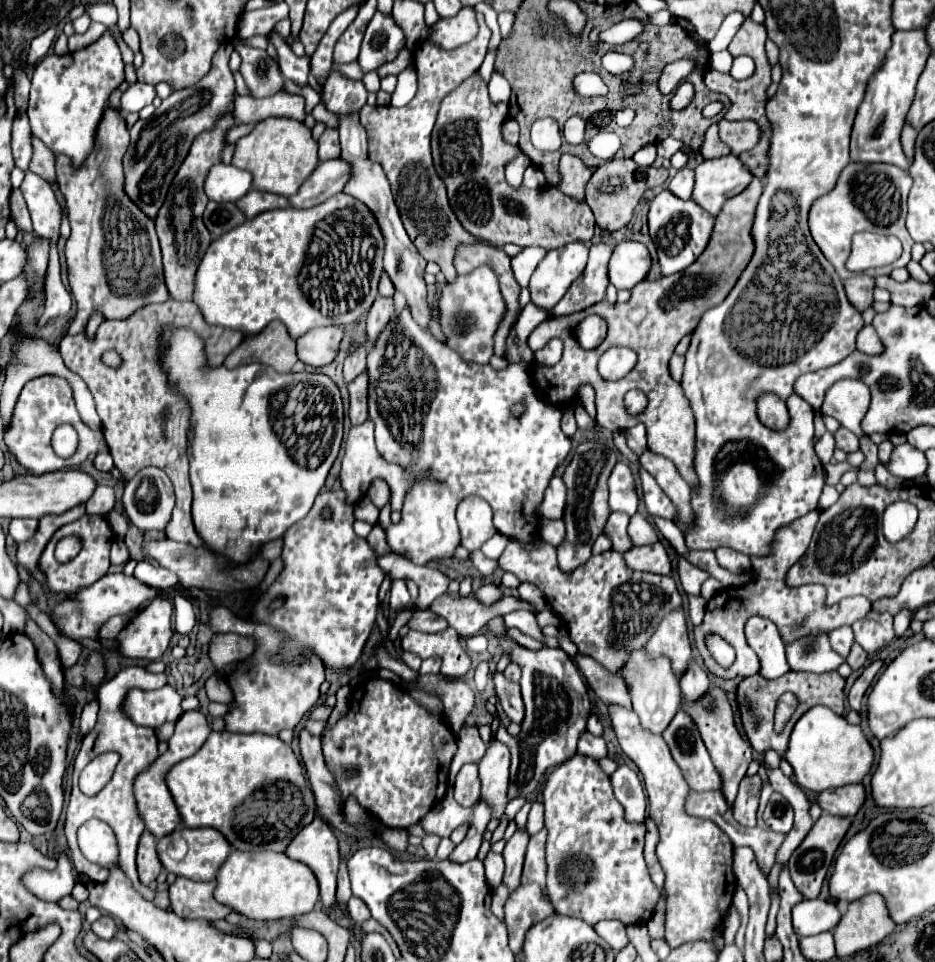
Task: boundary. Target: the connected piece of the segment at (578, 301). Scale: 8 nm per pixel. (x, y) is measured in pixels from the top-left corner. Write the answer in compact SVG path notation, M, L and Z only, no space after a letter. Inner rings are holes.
M606 242L592 244L590 260L588 260L584 274L572 284L566 296L556 304L556 308L552 310L552 316L574 314L606 298L606 288L610 284L608 282L608 258L612 256L612 250L614 246Z

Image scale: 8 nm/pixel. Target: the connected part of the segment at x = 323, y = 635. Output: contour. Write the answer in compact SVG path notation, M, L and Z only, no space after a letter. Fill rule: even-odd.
M328 490L318 494L312 510L306 514L304 520L296 522L290 526L290 530L284 534L284 550L282 550L282 562L284 568L278 574L278 578L272 582L272 586L260 596L260 600L254 604L250 620L260 622L260 624L270 624L272 628L280 630L286 634L284 646L270 654L270 662L278 666L294 666L296 660L300 660L304 650L310 650L320 658L320 662L326 668L332 668L336 672L340 670L350 670L358 658L362 656L362 648L376 624L376 610L378 610L378 590L384 580L384 570L378 566L378 554L374 548L370 548L366 538L356 536L352 530L354 524L354 514L352 514L352 504L346 502L344 490ZM322 506L332 508L332 518L322 520L320 512ZM278 594L286 596L286 604L274 612L268 610L268 604L272 598Z

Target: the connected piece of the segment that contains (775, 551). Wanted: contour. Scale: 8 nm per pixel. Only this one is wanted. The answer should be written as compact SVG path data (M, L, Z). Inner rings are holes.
M812 510L808 516L792 522L792 526L784 526L784 528L776 530L776 538L772 542L770 554L764 556L764 558L752 558L754 578L746 586L728 588L728 592L716 594L708 602L706 616L704 616L702 624L694 628L694 640L696 640L698 652L704 660L704 666L714 676L728 680L728 678L746 678L746 676L760 672L760 660L756 658L756 654L752 652L752 648L746 644L746 638L744 638L744 622L752 614L760 614L764 618L770 618L778 626L780 636L784 638L784 644L792 644L792 642L796 642L796 638L820 636L820 634L826 634L834 628L840 628L842 624L854 624L856 620L860 620L864 614L870 612L870 600L864 598L864 596L842 600L842 602L836 604L836 608L826 608L824 606L826 590L822 585L809 584L805 585L805 589L794 589L786 586L784 576L786 576L788 568L792 564L796 564L796 560L800 560L800 556L804 556L804 550L810 544L816 522L818 522L818 512ZM706 632L716 632L726 642L730 642L734 646L736 662L728 670L718 668L718 664L714 664L712 656L704 648L704 634Z

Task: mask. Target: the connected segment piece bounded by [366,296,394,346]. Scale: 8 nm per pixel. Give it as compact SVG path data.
M376 298L376 302L372 304L370 312L368 312L368 338L370 338L370 346L376 344L376 338L380 336L380 330L384 330L384 326L388 326L388 322L392 322L392 314L394 314L394 304L392 298Z

